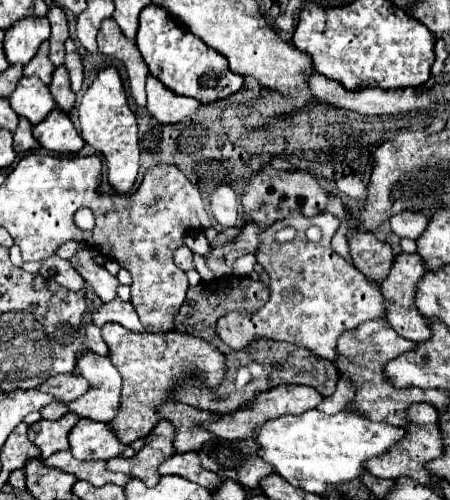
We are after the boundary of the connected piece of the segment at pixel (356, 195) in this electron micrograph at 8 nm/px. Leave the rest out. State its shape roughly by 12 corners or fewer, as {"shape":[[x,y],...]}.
{"shape":[[355,174],[336,182],[340,192],[365,201],[367,188]]}

